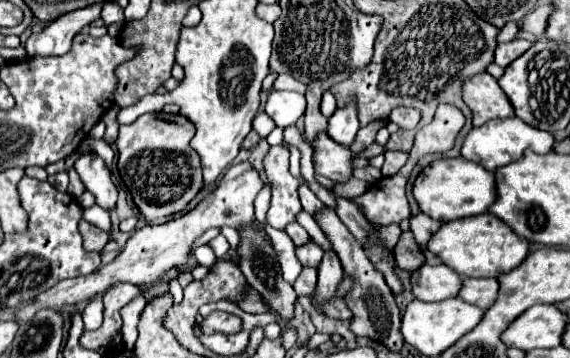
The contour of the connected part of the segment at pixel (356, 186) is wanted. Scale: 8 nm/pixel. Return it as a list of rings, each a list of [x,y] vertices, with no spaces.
[[[352,177],[348,183],[336,185],[336,187],[334,187],[334,193],[336,193],[336,195],[342,195],[342,197],[354,199],[354,197],[360,197],[366,189],[368,189],[368,183],[366,183],[366,181],[360,181],[360,179]]]

